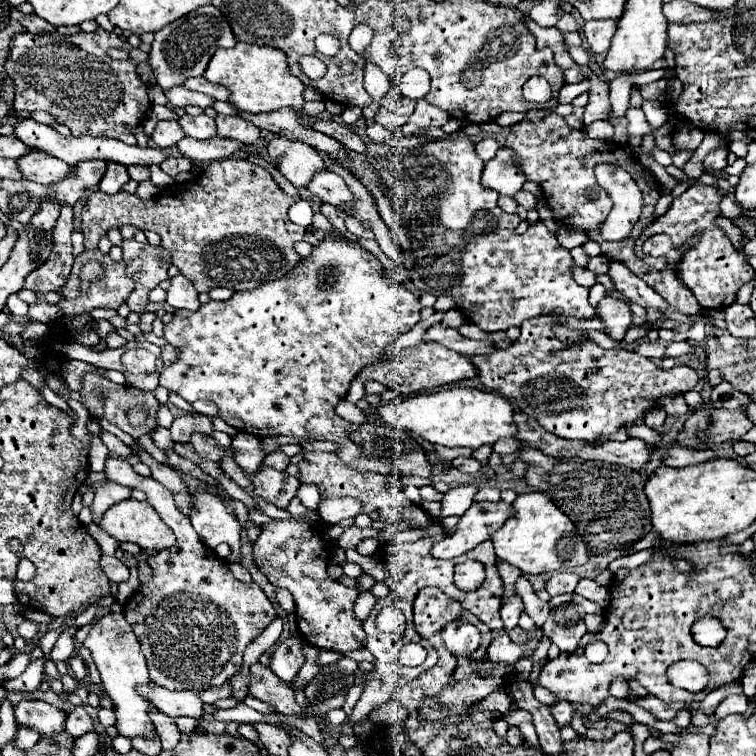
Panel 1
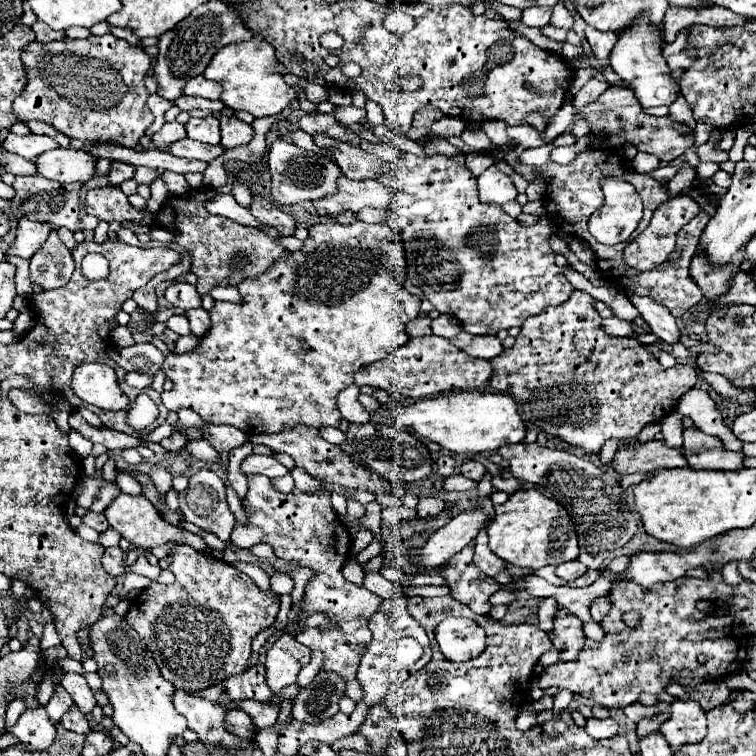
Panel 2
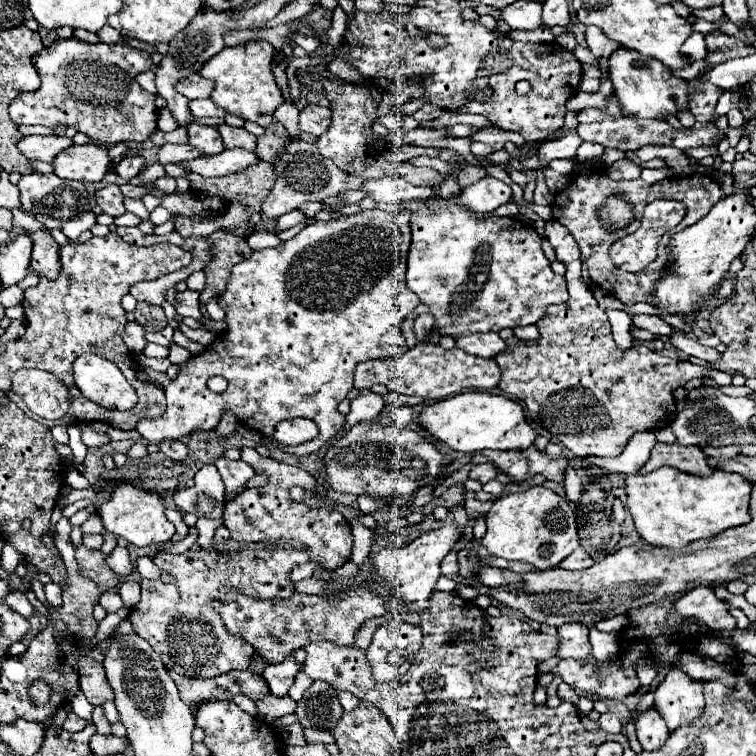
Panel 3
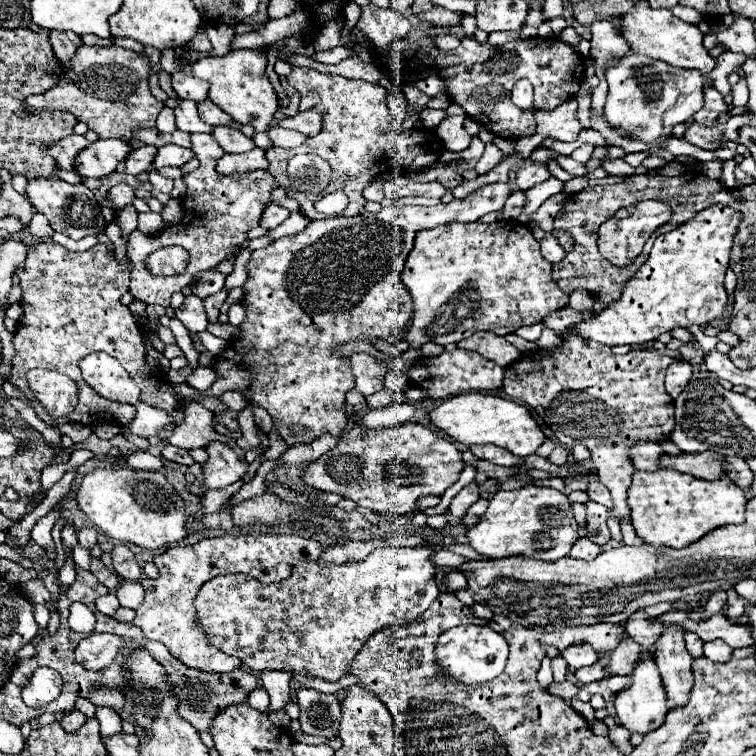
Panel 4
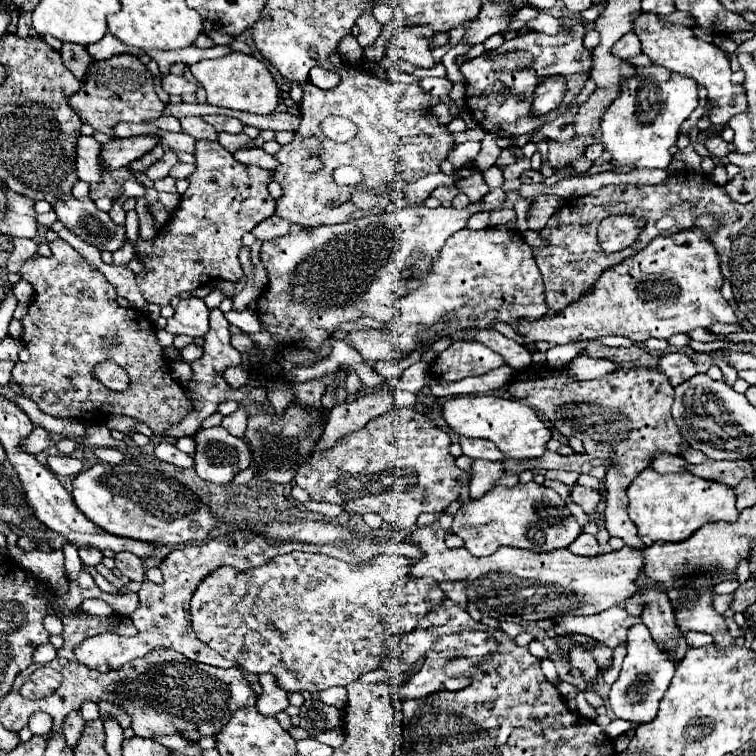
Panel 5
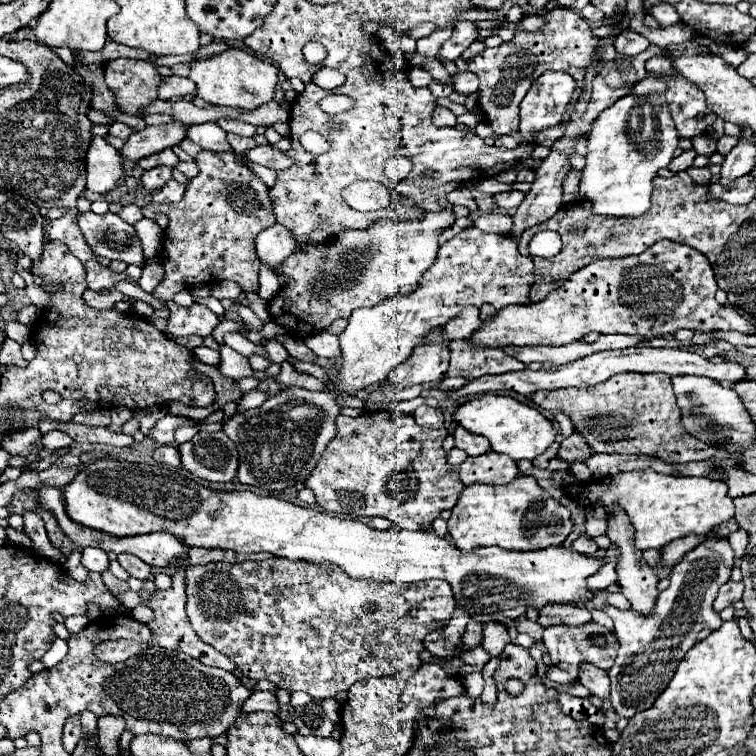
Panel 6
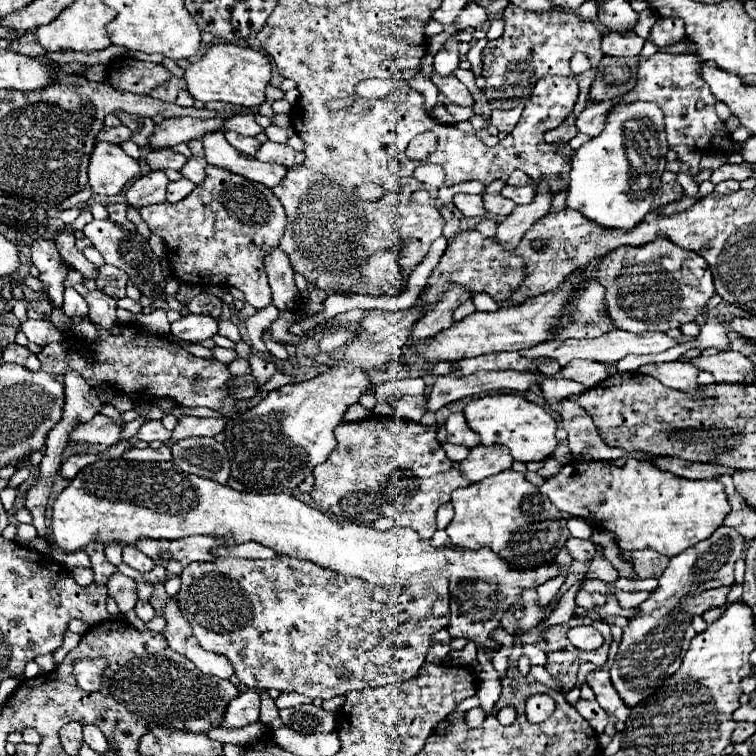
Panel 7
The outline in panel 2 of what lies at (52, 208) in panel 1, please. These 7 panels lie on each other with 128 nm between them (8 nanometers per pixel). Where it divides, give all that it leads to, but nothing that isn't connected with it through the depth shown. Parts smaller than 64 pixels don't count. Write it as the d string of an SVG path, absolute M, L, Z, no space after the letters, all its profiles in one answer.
M24 218L18 220L16 226L16 238L14 242L4 250L4 256L20 256L20 258L30 258L36 248L48 238L52 226L50 224L40 224L40 222L28 222Z

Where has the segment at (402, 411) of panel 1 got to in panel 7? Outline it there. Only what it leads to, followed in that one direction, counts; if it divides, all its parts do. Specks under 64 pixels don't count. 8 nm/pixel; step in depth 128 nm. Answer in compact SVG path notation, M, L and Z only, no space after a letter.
M488 394L474 398L464 408L464 416L468 426L480 436L482 444L504 444L510 448L512 458L518 462L542 462L558 446L554 436L558 424L554 416L520 394Z

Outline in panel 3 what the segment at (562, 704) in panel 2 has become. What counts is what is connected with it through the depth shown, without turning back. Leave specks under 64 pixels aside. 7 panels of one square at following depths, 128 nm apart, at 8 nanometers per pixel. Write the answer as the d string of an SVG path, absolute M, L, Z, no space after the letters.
M562 682L558 689L557 689L557 695L563 700L570 703L573 703L576 705L580 699L580 697L575 693L573 688L569 686L568 684Z

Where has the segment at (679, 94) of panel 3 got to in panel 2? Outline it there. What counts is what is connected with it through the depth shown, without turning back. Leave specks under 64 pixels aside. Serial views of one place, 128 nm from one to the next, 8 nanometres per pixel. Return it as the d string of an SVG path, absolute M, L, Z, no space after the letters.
M636 24L636 28L630 28L628 32L618 36L618 42L610 54L610 66L624 80L624 84L634 92L642 108L670 106L678 98L680 86L670 76L670 68L662 56L660 44L656 44L656 32L652 32L648 24Z

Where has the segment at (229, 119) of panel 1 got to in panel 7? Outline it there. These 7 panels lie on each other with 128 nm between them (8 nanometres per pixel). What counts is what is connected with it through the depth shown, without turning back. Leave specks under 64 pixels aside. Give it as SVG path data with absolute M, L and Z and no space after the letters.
M224 132L224 136L236 150L240 150L248 156L254 156L256 150L260 148L260 142L256 138L246 138L246 136L242 138L242 134L238 134L238 132Z

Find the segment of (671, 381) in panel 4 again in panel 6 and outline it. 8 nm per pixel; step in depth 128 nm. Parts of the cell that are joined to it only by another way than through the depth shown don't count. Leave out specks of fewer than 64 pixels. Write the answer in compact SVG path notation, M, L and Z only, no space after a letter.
M638 346L638 348L626 348L626 350L618 350L618 352L598 352L562 366L550 366L548 370L520 370L520 372L504 372L504 374L490 374L490 376L480 376L470 380L468 384L464 384L462 388L450 390L446 392L448 398L458 400L460 396L474 396L474 394L488 394L488 392L518 392L524 396L530 396L538 390L552 390L552 388L588 388L588 386L596 386L604 380L608 380L614 374L620 372L664 372L668 376L674 374L696 374L696 376L708 376L716 382L738 382L744 380L744 366L732 360L722 360L720 364L710 362L708 358L690 352L690 350L682 350L682 348L646 348L646 346Z

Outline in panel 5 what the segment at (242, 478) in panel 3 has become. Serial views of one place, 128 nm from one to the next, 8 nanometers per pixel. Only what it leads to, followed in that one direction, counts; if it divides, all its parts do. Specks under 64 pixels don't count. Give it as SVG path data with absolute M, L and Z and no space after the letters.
M224 426L198 430L194 440L194 470L202 480L228 484L250 464L248 446L244 440L232 436Z

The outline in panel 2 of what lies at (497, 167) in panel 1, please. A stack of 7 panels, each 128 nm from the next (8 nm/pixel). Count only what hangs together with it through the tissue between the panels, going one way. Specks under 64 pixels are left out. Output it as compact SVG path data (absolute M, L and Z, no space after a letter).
M490 166L478 176L478 194L482 204L502 206L504 202L516 200L518 190L504 172L500 172L496 166Z

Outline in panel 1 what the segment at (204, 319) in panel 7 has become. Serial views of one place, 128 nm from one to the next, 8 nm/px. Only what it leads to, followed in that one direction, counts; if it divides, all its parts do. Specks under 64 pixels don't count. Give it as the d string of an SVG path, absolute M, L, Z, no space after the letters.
M178 274L178 276L174 276L174 278L170 278L170 288L168 288L168 296L166 296L166 304L170 304L172 308L176 308L176 310L198 310L200 308L200 302L198 302L198 292L196 292L196 288L194 288L194 284L186 278L186 276L182 276L182 274Z

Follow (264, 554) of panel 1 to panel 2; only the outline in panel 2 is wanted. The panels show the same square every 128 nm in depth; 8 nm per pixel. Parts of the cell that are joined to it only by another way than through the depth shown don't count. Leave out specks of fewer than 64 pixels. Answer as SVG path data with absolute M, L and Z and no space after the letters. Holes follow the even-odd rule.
M248 474L248 494L242 500L242 508L246 510L246 522L236 522L230 542L238 548L252 548L256 542L266 542L272 546L274 554L284 560L296 560L300 566L308 566L316 570L314 580L306 586L302 612L324 612L330 616L336 626L332 628L312 628L298 632L296 640L308 646L312 652L324 654L322 672L336 672L346 682L346 696L354 702L360 702L364 696L362 684L356 678L356 670L360 664L360 656L372 640L368 630L370 616L380 608L382 598L364 586L356 586L342 576L342 566L350 556L350 532L338 514L332 508L330 492L316 490L312 494L294 488L288 494L278 492L272 486L272 480L262 474ZM338 630L348 630L342 640L338 640Z

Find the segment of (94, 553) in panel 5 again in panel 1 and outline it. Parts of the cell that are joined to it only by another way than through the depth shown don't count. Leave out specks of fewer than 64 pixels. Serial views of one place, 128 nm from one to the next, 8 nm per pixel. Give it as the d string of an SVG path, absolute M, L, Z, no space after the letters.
M108 480L108 482L98 482L98 484L93 484L92 486L82 484L78 491L84 494L90 487L93 487L95 494L93 503L90 505L92 522L94 522L94 524L100 524L102 514L104 514L108 508L119 501L131 497L131 488L116 484L116 482L112 482L112 480Z

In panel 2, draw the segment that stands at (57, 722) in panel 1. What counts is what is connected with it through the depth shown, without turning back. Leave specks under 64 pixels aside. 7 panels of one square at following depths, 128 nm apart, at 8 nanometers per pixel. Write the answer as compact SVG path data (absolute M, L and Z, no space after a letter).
M38 708L36 712L24 710L18 722L8 732L16 736L28 750L46 750L56 738L54 724L48 720L44 708Z

